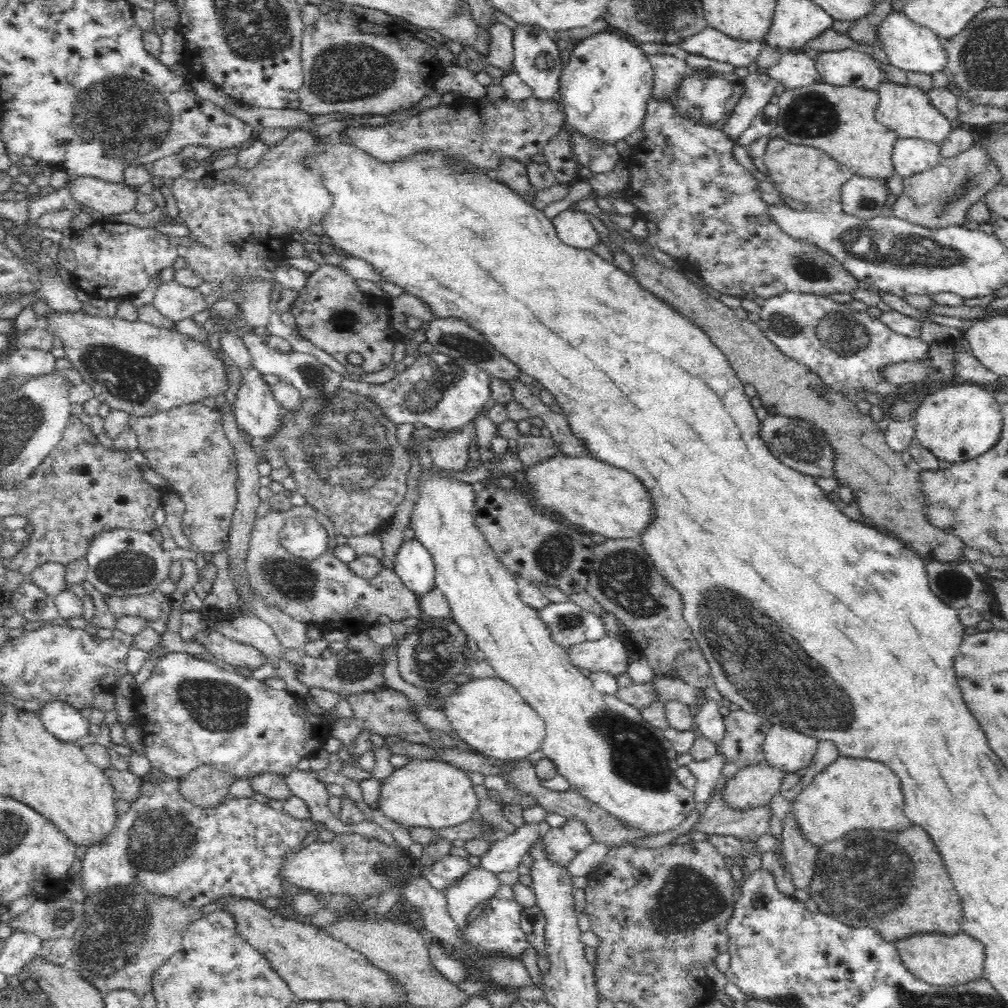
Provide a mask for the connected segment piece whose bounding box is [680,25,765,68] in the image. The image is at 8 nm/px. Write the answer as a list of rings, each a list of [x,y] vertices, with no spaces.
[[[708,25],[698,34],[686,38],[680,49],[718,62],[728,62],[736,68],[746,68],[755,62],[764,42],[744,41]]]

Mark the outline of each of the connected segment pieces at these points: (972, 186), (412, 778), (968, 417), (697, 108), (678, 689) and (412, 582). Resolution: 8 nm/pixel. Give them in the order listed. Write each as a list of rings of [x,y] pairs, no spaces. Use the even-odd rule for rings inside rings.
[[[988,138],[970,145],[965,151],[943,157],[931,169],[903,178],[902,194],[888,212],[924,228],[960,226],[966,221],[966,212],[980,202],[994,186],[1001,183],[1002,173],[996,161],[988,155]]]
[[[415,760],[386,778],[381,787],[378,809],[406,828],[422,826],[435,831],[470,821],[479,807],[474,784],[467,772],[448,762]]]
[[[972,382],[944,387],[922,397],[913,415],[915,437],[920,444],[946,462],[966,462],[988,452],[1000,440],[1004,414],[992,390]]]
[[[688,67],[684,74],[686,77],[678,90],[674,90],[669,96],[670,103],[675,104],[677,112],[694,122],[711,127],[724,122],[742,96],[744,76],[741,78],[735,73],[714,73],[708,69],[695,71],[691,67]]]
[[[655,675],[651,682],[654,683],[658,700],[664,704],[670,701],[678,701],[687,705],[700,704],[702,706],[708,698],[704,689],[686,684],[679,677],[659,677]]]
[[[416,537],[403,540],[393,564],[401,581],[416,596],[430,592],[435,587],[435,564],[432,556]]]

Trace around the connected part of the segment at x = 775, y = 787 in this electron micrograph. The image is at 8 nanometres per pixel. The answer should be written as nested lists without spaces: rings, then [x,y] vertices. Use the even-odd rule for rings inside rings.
[[[774,765],[742,767],[732,779],[728,779],[723,791],[724,803],[733,807],[733,810],[746,810],[768,805],[773,796],[779,793],[787,773]]]

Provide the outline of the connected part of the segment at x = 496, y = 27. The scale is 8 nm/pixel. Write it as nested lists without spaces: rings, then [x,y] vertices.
[[[499,21],[489,26],[490,46],[486,54],[486,64],[502,69],[505,73],[513,71],[514,45],[513,31]]]

